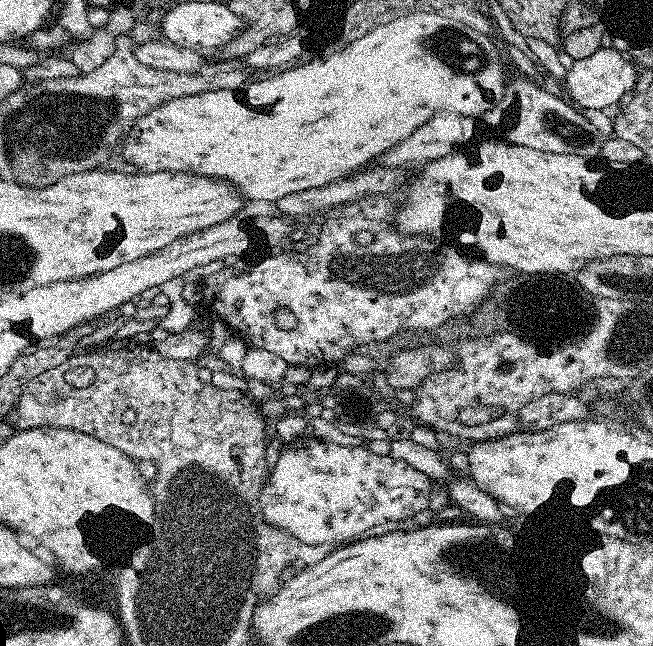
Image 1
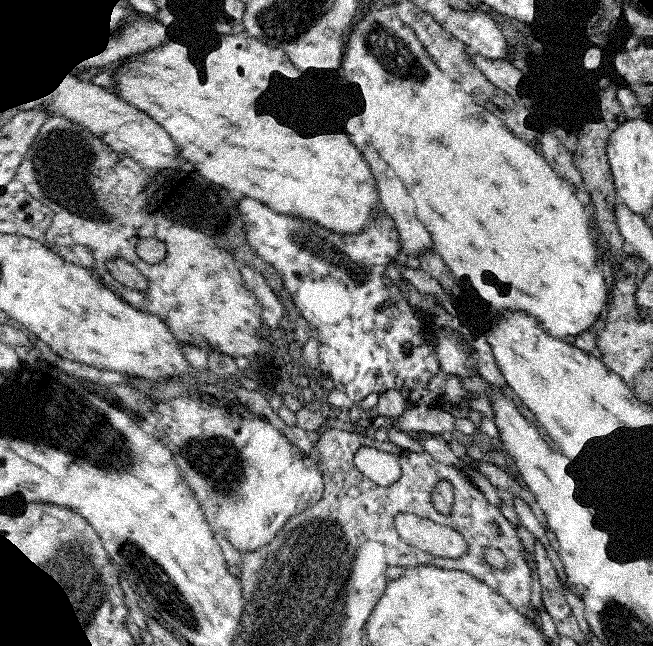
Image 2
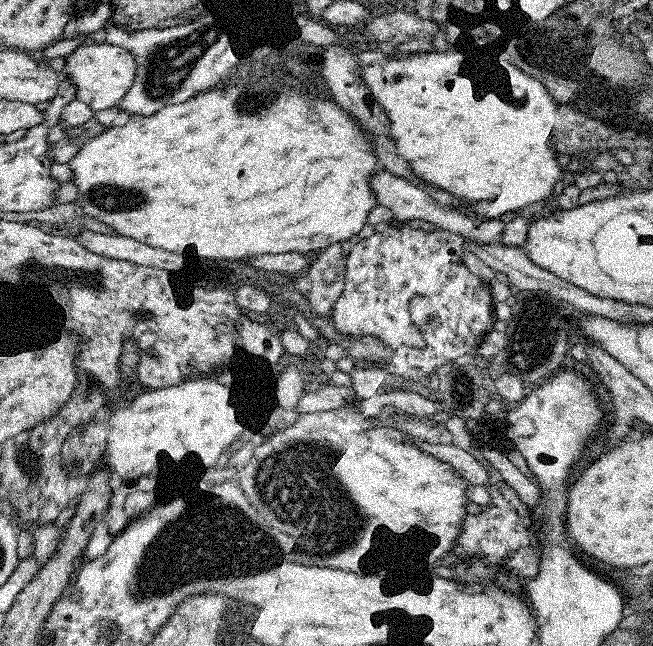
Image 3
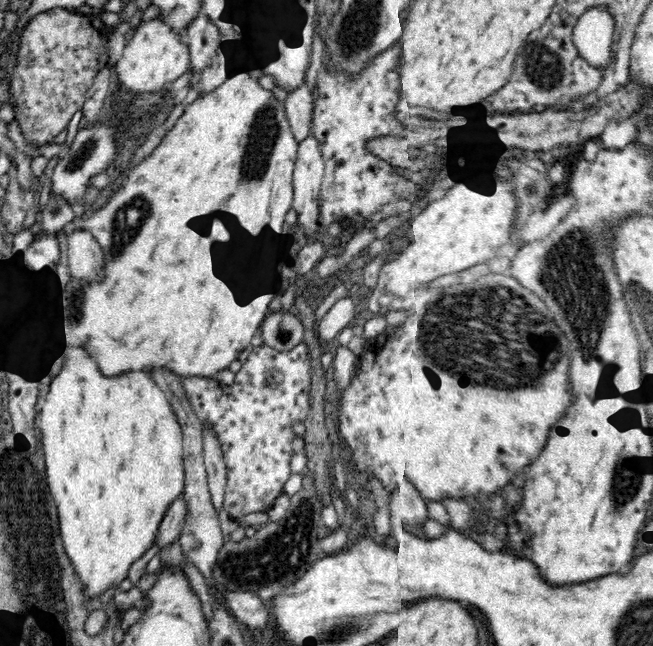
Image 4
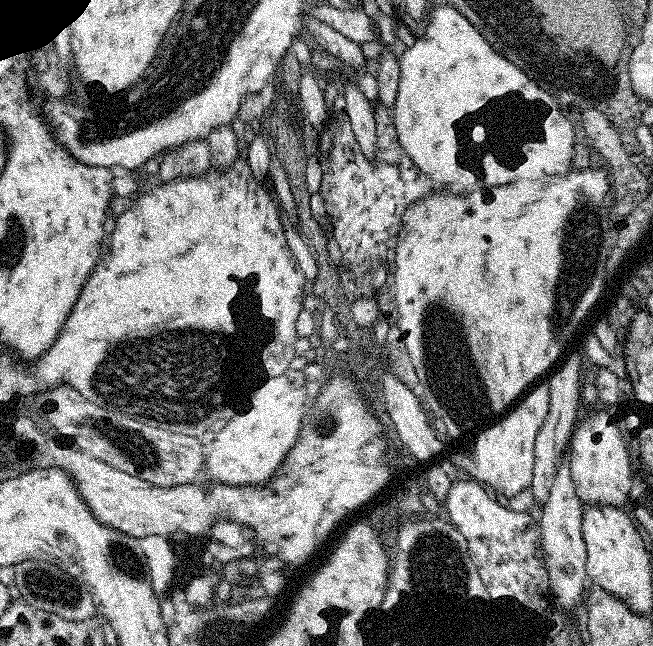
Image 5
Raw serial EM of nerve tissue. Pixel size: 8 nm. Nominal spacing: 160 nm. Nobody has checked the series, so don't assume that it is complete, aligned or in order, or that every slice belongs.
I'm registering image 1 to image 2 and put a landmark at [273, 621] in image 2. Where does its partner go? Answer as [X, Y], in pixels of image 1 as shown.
[208, 585]

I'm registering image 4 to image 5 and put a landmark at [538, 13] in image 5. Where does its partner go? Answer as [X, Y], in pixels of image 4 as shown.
[19, 591]

